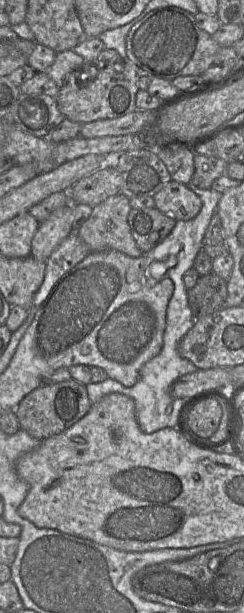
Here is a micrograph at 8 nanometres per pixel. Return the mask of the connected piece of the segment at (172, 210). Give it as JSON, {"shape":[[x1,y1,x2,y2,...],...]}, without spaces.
{"shape":[[171,180,153,196,155,207,175,220,188,221,201,210,201,199,187,185]]}

